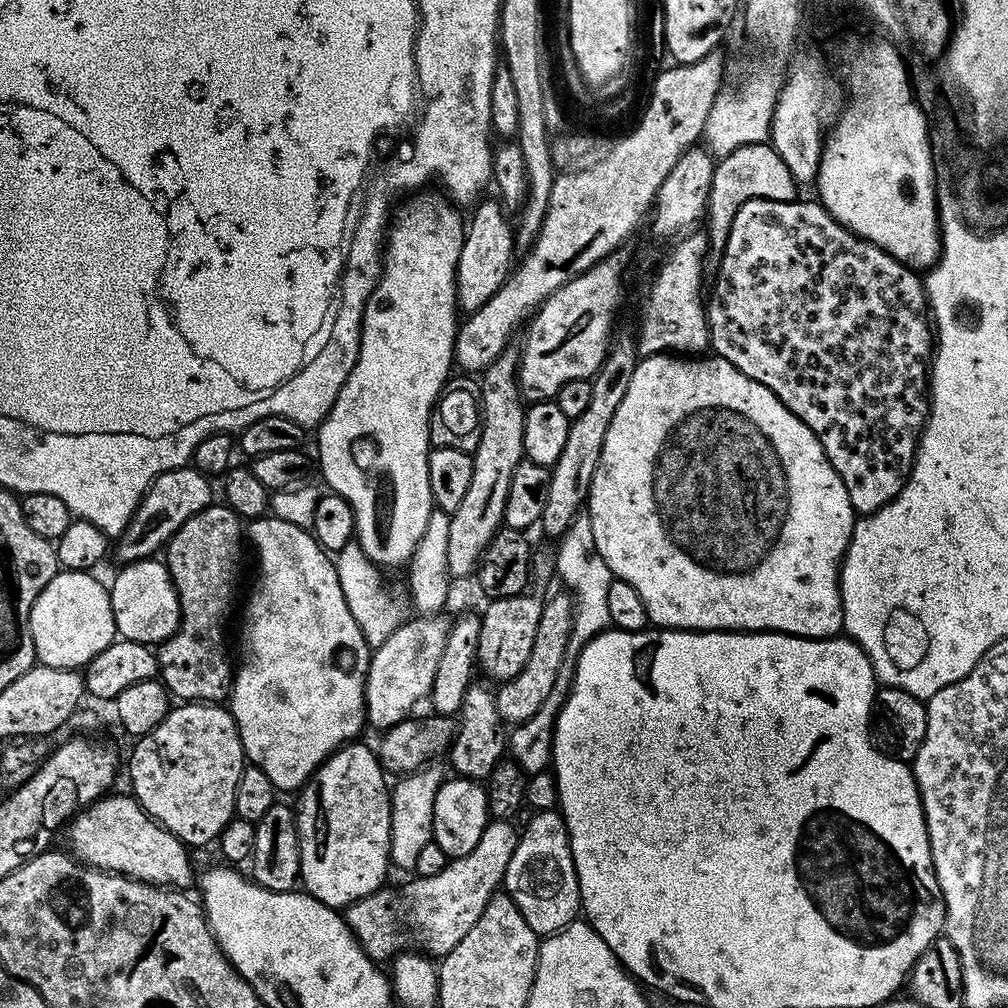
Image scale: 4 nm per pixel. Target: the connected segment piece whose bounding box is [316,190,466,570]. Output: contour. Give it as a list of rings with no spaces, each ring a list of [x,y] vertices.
[[[428,190],[417,191],[395,205],[382,249],[380,280],[362,314],[360,349],[354,370],[350,370],[316,436],[320,472],[328,488],[350,504],[355,520],[354,536],[360,549],[384,570],[407,565],[434,509],[428,473],[428,423],[440,390],[453,371],[456,350],[456,267],[458,254],[462,254],[466,220],[439,191],[424,191]]]

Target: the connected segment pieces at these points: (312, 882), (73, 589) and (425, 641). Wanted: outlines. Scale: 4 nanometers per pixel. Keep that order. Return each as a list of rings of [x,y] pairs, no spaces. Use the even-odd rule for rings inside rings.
[[[349,742],[344,747],[339,748],[332,753],[315,772],[312,777],[306,781],[304,787],[299,789],[298,797],[300,801],[294,804],[296,813],[296,829],[298,830],[298,838],[300,839],[300,884],[303,891],[309,896],[314,897],[318,902],[322,902],[326,906],[337,910],[347,909],[348,905],[358,902],[362,898],[366,898],[370,894],[378,892],[385,887],[384,879],[388,876],[388,868],[390,869],[391,854],[391,791],[389,781],[384,781],[386,777],[385,769],[382,767],[379,755],[375,751],[372,752],[366,745],[361,742]]]
[[[60,570],[42,594],[38,594],[28,625],[39,663],[51,668],[80,670],[117,639],[111,594],[106,584],[94,577],[92,572]]]
[[[444,614],[417,615],[417,620],[405,619],[403,623],[381,645],[374,648],[369,657],[367,682],[364,684],[365,715],[369,725],[379,730],[393,728],[398,722],[409,719],[412,707],[420,699],[427,697],[434,686],[434,673],[438,670],[438,661],[442,659],[442,649],[446,647],[446,634],[450,627],[449,617]]]

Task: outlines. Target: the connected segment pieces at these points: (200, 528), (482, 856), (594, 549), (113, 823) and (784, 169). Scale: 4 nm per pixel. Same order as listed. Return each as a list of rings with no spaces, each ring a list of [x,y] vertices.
[[[213,502],[186,518],[167,542],[162,560],[176,588],[180,624],[176,632],[159,645],[156,662],[160,683],[175,699],[177,696],[177,701],[224,702],[229,699],[234,660],[228,657],[228,619],[236,604],[243,544],[245,547],[246,528],[241,517],[220,502]]]
[[[491,819],[485,826],[478,844],[466,856],[447,861],[436,875],[412,879],[405,888],[410,916],[416,928],[421,948],[429,957],[443,958],[465,938],[467,931],[478,922],[486,902],[503,883],[506,866],[517,849],[519,829],[510,820]]]
[[[581,514],[570,522],[570,526],[559,537],[560,544],[554,551],[554,572],[564,579],[563,586],[571,595],[573,610],[572,636],[569,638],[569,653],[579,653],[584,643],[592,640],[610,624],[610,611],[607,605],[607,591],[614,581],[612,571],[606,566],[602,554],[598,554],[598,542],[594,542],[594,526],[587,514]]]
[[[105,794],[76,813],[67,829],[68,840],[72,843],[71,855],[91,868],[117,872],[129,880],[159,884],[162,888],[187,889],[192,880],[192,860],[186,845],[147,816],[144,807],[131,795],[112,795]]]
[[[771,143],[751,144],[750,146],[738,146],[734,154],[726,154],[716,160],[714,178],[708,195],[708,207],[706,209],[706,235],[710,241],[713,253],[719,254],[724,250],[724,243],[728,237],[728,231],[732,225],[734,214],[746,202],[751,200],[773,200],[774,202],[786,202],[797,199],[797,180],[792,177],[790,170],[782,158],[776,153]]]

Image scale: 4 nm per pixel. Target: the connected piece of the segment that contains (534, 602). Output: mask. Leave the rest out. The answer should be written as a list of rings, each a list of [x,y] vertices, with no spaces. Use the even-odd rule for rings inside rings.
[[[501,595],[499,598],[489,599],[484,612],[479,613],[482,634],[478,634],[476,662],[479,671],[484,671],[489,676],[489,681],[503,682],[514,678],[530,657],[535,630],[538,629],[538,620],[542,616],[545,601],[528,595]]]

